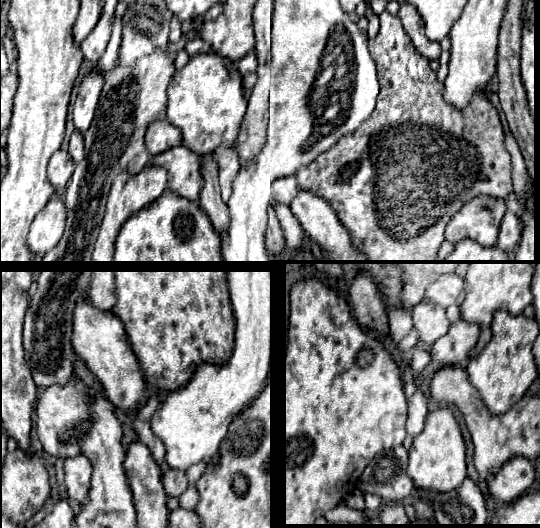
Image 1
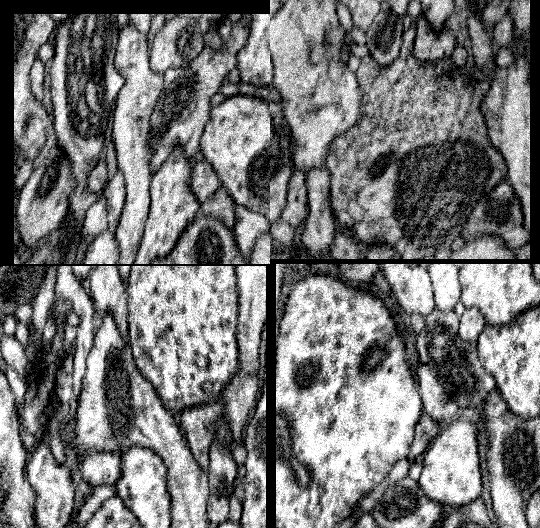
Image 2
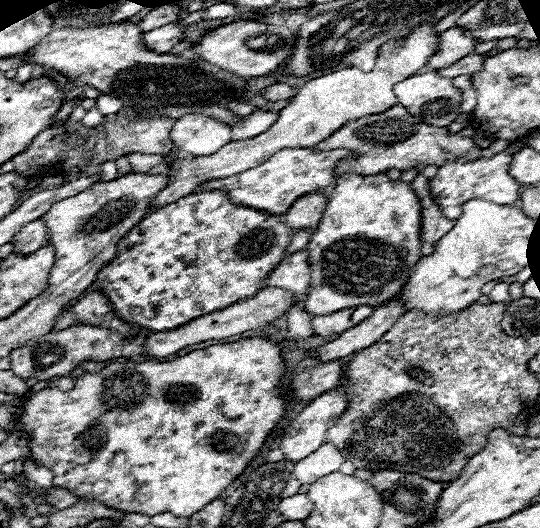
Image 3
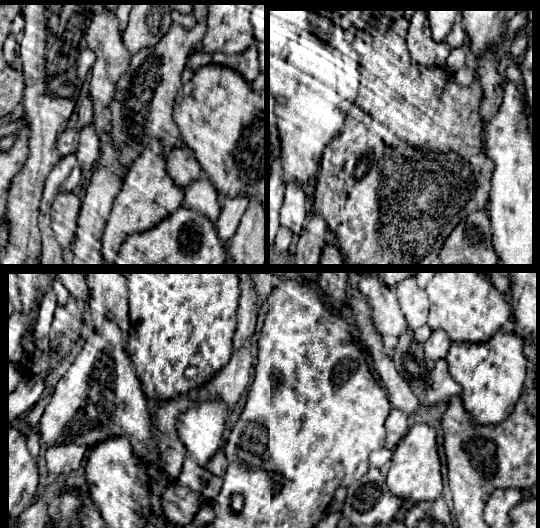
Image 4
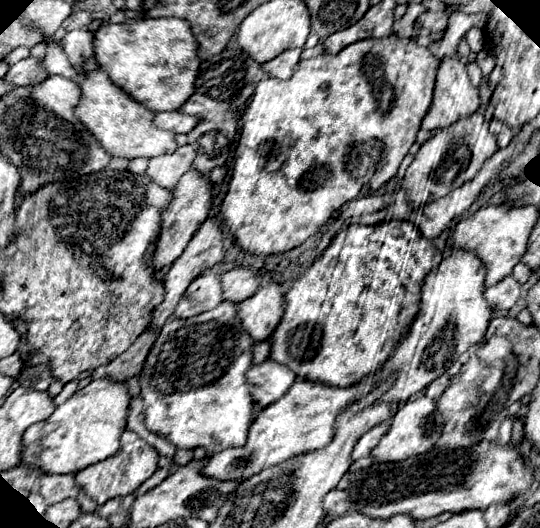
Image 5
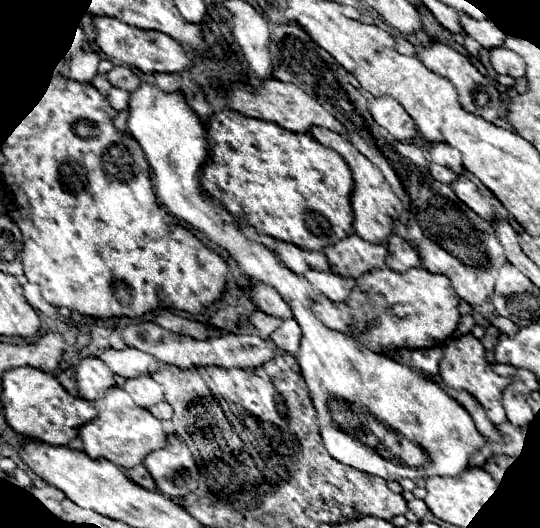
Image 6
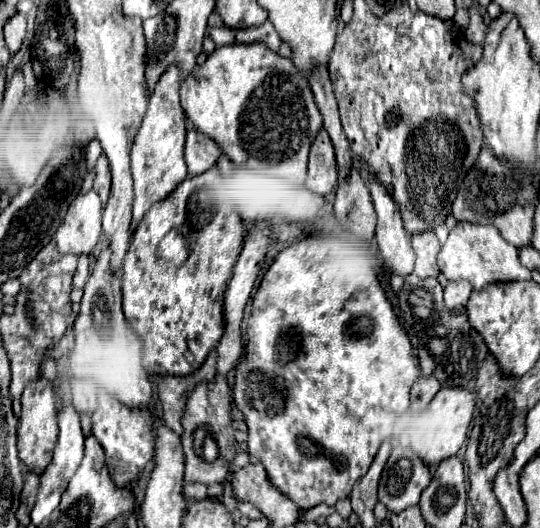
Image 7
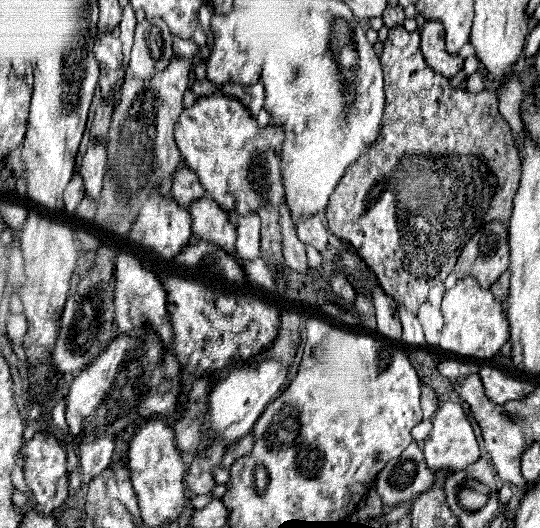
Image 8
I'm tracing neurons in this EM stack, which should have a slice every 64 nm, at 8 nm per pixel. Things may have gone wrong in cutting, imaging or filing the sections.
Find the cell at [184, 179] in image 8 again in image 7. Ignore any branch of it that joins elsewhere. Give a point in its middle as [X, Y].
[202, 154]

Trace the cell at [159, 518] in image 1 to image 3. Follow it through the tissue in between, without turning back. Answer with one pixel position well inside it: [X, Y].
[21, 279]

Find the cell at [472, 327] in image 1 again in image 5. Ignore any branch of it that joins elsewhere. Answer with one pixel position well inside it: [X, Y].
[177, 122]

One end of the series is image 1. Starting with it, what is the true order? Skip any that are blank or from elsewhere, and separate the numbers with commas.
1, 6, 8, 4, 2, 3, 7, 5

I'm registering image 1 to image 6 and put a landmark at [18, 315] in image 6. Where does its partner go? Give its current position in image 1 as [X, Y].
[437, 431]

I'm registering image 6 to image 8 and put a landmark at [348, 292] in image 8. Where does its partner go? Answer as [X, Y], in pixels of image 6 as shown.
[221, 322]

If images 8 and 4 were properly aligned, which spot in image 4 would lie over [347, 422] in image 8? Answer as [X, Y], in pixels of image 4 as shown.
[303, 442]

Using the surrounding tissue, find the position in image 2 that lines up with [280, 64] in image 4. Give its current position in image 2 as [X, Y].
[293, 79]

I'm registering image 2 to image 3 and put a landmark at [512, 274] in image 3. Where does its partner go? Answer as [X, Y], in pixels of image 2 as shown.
[341, 36]

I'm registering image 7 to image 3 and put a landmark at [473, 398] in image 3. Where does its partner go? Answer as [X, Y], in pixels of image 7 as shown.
[427, 81]

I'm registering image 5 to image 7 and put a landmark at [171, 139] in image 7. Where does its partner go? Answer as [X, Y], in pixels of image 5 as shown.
[278, 421]

